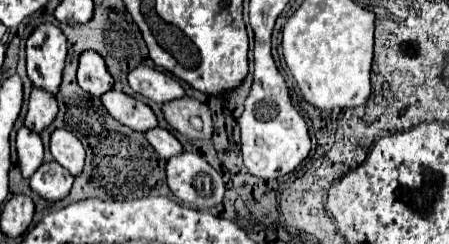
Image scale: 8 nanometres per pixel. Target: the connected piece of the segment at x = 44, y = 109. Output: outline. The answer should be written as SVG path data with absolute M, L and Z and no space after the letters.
M34 87L30 93L30 99L28 99L28 113L26 113L24 125L28 129L40 133L54 121L56 109L58 109L58 103L52 97L52 93Z

